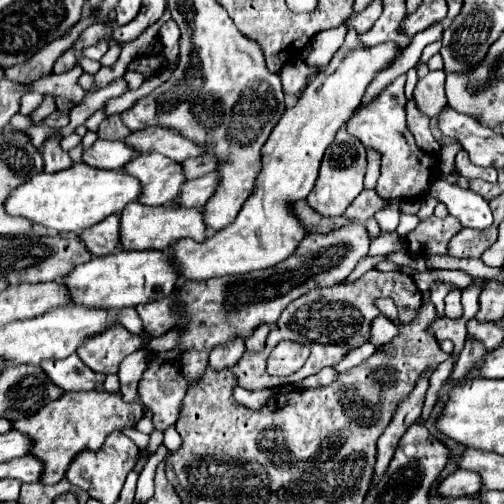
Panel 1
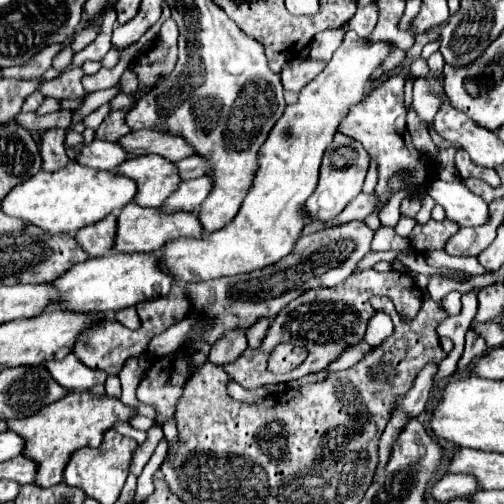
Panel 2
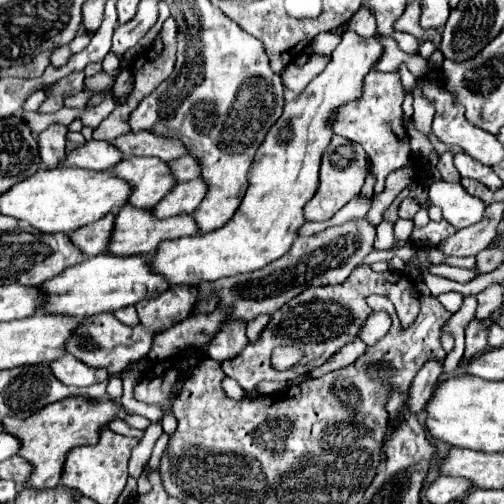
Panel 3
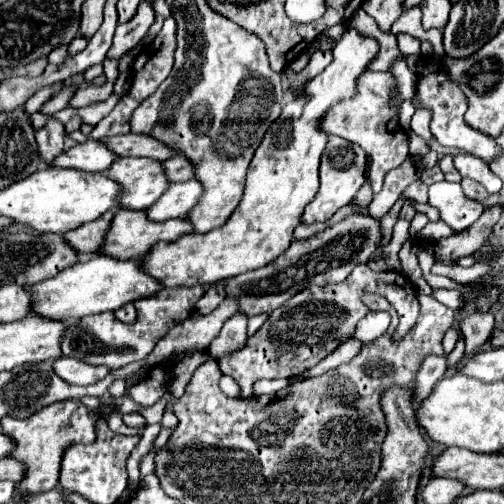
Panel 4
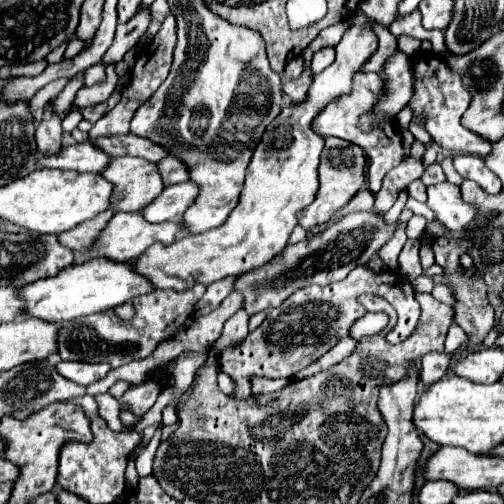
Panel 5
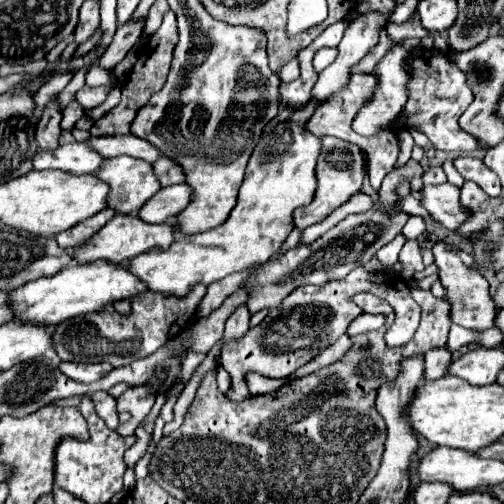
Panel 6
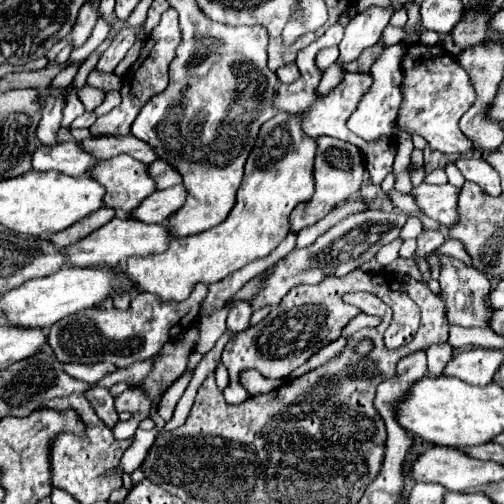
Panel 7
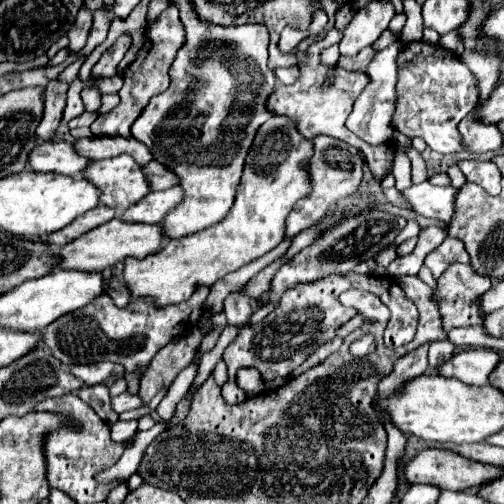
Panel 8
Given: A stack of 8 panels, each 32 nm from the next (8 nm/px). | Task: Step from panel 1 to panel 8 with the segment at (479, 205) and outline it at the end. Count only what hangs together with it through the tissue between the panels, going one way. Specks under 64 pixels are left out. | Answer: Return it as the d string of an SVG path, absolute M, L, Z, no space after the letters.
M428 182L416 184L402 192L402 196L412 204L416 214L432 218L450 226L454 218L454 202L458 190L454 186L432 186Z

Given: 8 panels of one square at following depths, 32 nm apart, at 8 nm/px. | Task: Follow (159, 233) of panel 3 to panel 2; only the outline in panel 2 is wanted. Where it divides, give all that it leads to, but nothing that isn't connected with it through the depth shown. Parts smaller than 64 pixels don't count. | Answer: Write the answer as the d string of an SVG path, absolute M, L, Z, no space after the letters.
M132 202L132 204L126 204L120 212L114 248L118 252L160 252L166 246L166 242L172 242L182 236L188 236L188 238L204 236L204 228L196 212L178 210L178 212L166 214L166 212L160 212L160 208L144 208Z

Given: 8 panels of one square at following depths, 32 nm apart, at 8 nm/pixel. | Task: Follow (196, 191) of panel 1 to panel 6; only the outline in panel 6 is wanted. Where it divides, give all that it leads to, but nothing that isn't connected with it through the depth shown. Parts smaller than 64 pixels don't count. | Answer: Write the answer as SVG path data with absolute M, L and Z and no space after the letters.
M186 182L162 188L152 200L148 200L148 204L144 204L144 208L140 208L138 216L152 224L176 224L180 212L190 204L192 194L192 186Z

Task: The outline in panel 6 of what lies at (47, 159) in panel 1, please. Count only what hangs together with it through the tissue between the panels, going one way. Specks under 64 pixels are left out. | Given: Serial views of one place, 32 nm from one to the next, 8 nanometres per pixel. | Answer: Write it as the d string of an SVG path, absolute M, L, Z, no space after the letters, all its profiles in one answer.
M50 100L44 108L44 114L36 126L36 142L38 148L42 150L56 150L60 146L60 120L62 120L62 112L58 108L56 100Z

